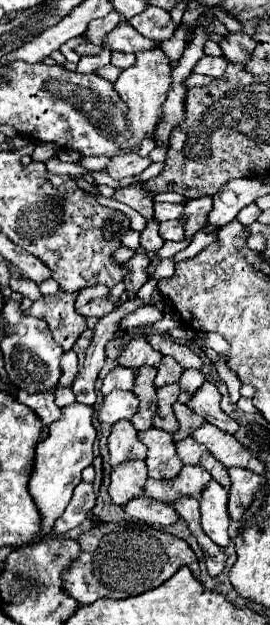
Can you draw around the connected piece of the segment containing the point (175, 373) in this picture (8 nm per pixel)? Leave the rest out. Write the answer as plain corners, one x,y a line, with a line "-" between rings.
162,357
160,365
158,365
158,375
156,375
156,379
154,379
154,385
160,387
160,385
166,385
166,383
178,383
182,371
184,371
184,369
178,365
176,359
172,359
172,357

